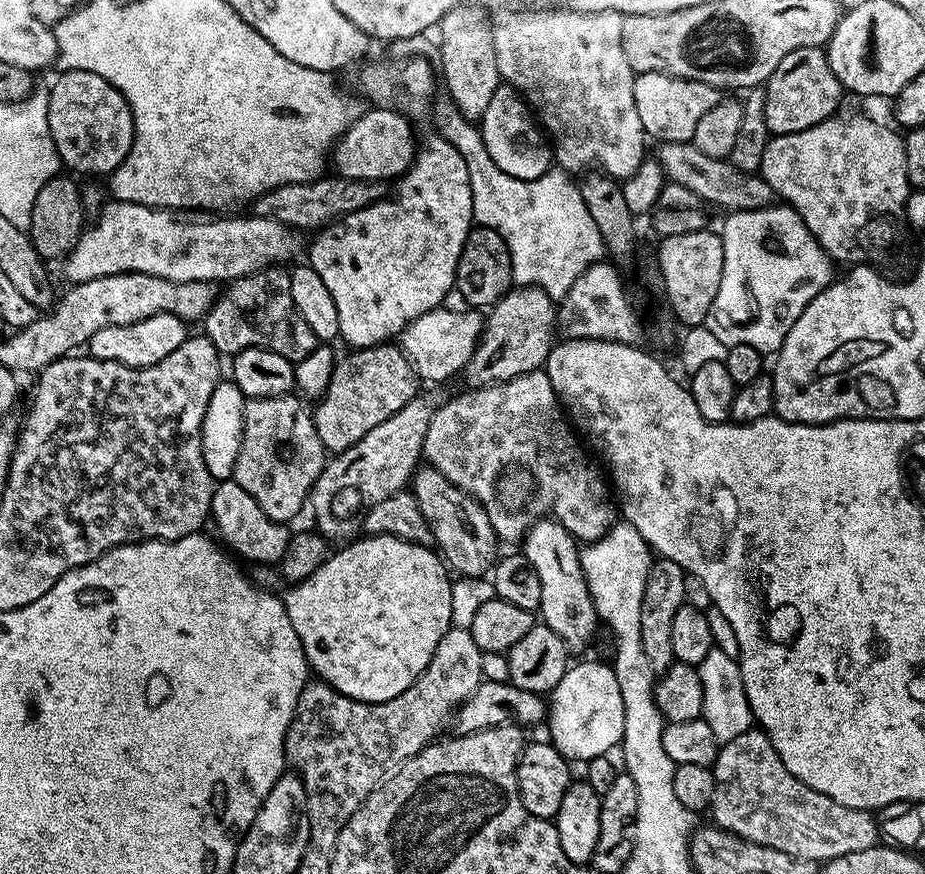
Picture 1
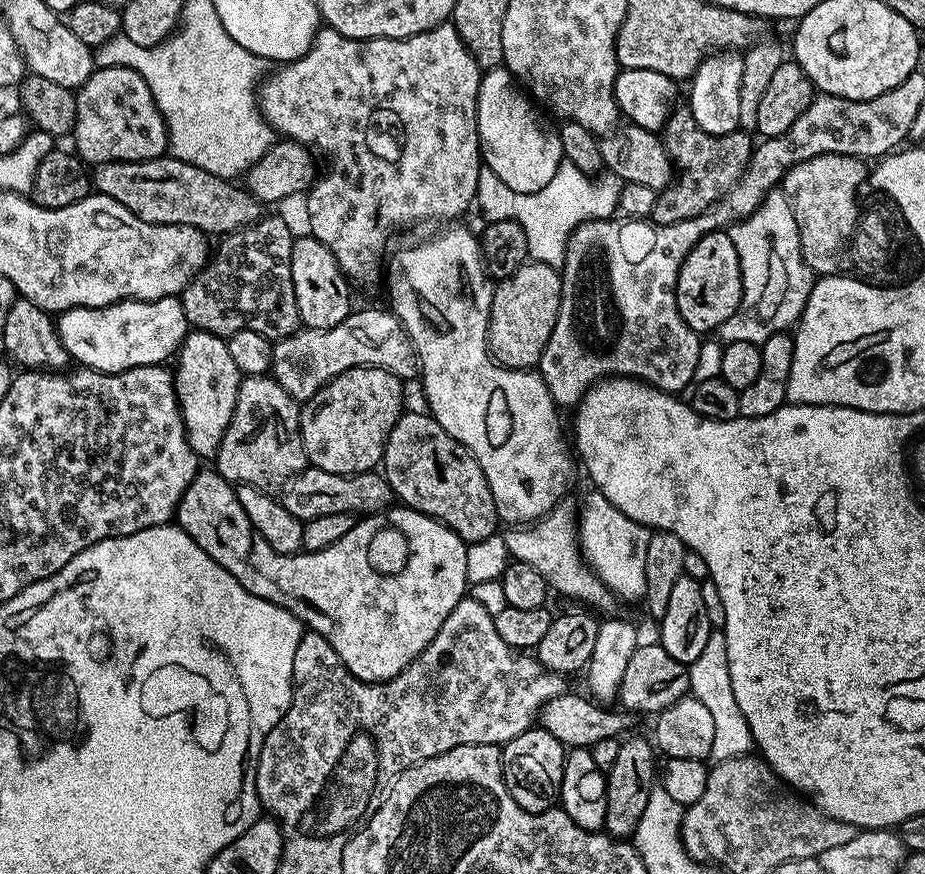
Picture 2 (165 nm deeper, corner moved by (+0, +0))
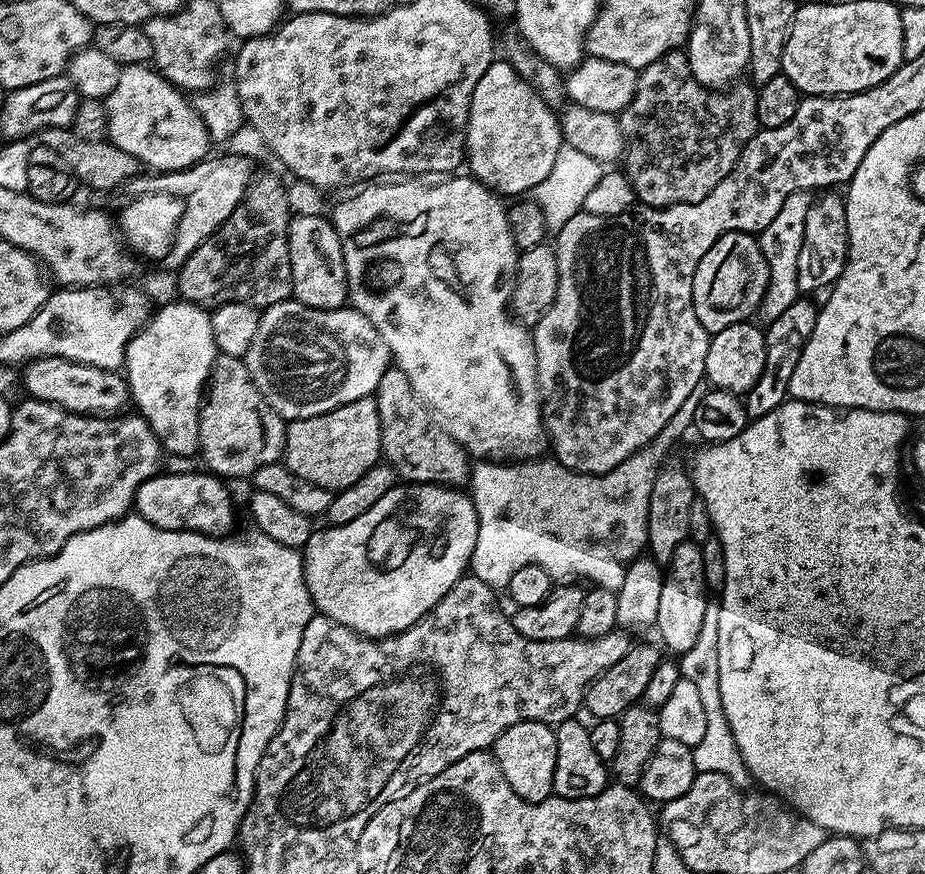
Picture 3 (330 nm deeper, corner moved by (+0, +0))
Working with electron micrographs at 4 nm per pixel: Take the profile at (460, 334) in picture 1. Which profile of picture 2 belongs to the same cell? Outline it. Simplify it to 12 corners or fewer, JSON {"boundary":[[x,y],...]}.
{"boundary":[[353,310],[272,345],[271,375],[297,402],[346,370],[417,375],[391,310]]}

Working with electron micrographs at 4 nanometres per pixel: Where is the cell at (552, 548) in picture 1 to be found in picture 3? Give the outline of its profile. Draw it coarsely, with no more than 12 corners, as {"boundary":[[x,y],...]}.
{"boundary":[[471,175],[333,206],[351,307],[481,461],[546,448],[518,249]]}

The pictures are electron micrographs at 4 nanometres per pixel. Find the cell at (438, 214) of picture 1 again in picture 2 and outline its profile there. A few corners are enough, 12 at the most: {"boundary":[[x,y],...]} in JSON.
{"boundary":[[445,22],[324,26],[269,71],[273,133],[332,165],[307,231],[372,284],[399,224],[456,222],[482,70]]}

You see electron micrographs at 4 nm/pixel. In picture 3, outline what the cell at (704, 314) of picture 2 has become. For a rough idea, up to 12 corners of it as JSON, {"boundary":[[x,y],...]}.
{"boundary":[[727,232],[694,270],[710,334],[751,321],[768,263],[751,232]]}

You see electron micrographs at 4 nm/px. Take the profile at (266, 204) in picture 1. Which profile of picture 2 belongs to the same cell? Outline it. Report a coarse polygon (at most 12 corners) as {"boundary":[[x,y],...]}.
{"boundary":[[171,154],[97,165],[92,184],[151,224],[225,236],[248,189]]}

